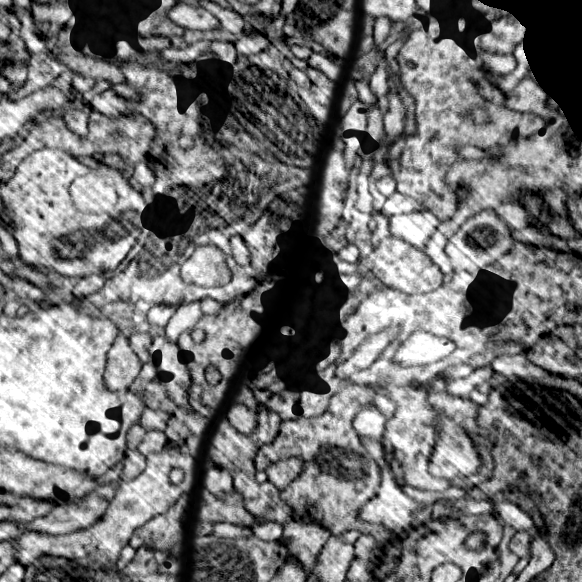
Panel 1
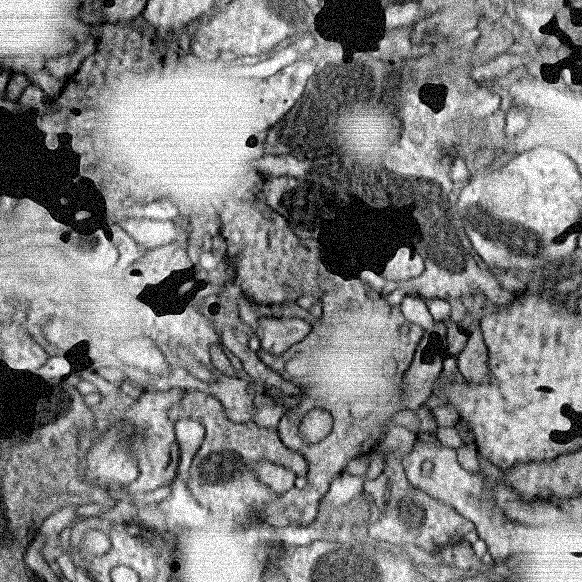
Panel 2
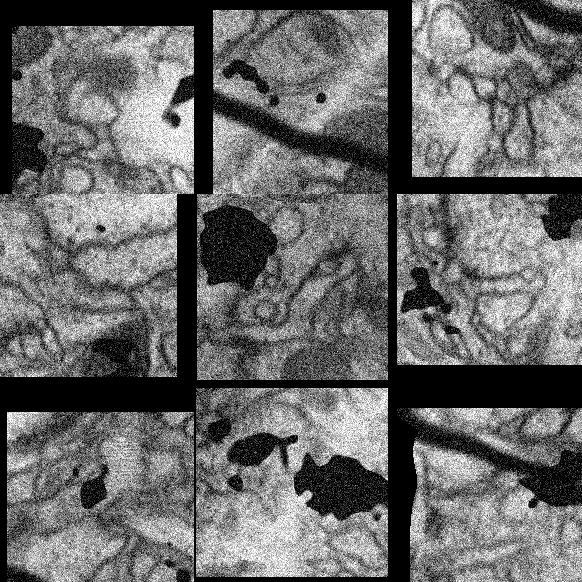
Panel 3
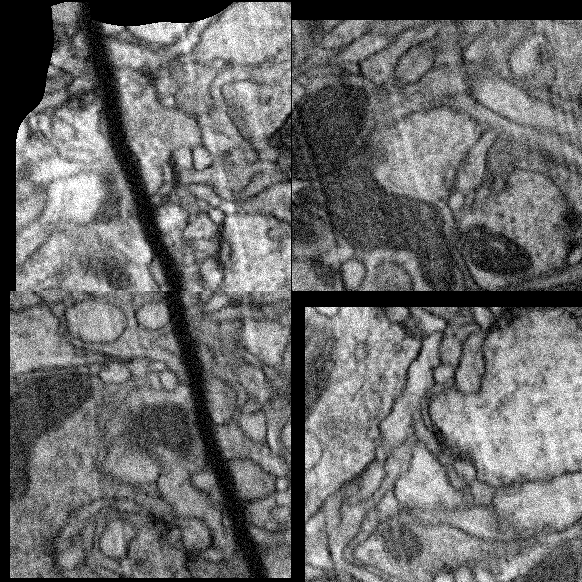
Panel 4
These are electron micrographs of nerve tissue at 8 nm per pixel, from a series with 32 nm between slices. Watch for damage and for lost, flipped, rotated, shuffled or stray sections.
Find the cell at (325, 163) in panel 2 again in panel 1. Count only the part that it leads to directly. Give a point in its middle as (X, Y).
(215, 184)

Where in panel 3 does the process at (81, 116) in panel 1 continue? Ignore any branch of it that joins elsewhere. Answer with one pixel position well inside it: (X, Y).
(142, 565)

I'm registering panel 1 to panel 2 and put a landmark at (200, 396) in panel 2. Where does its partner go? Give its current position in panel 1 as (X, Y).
(354, 389)

